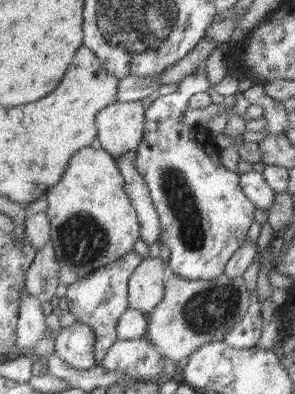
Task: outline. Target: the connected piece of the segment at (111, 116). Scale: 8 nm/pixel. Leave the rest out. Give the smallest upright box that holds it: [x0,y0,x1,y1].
[96,101,145,159]

